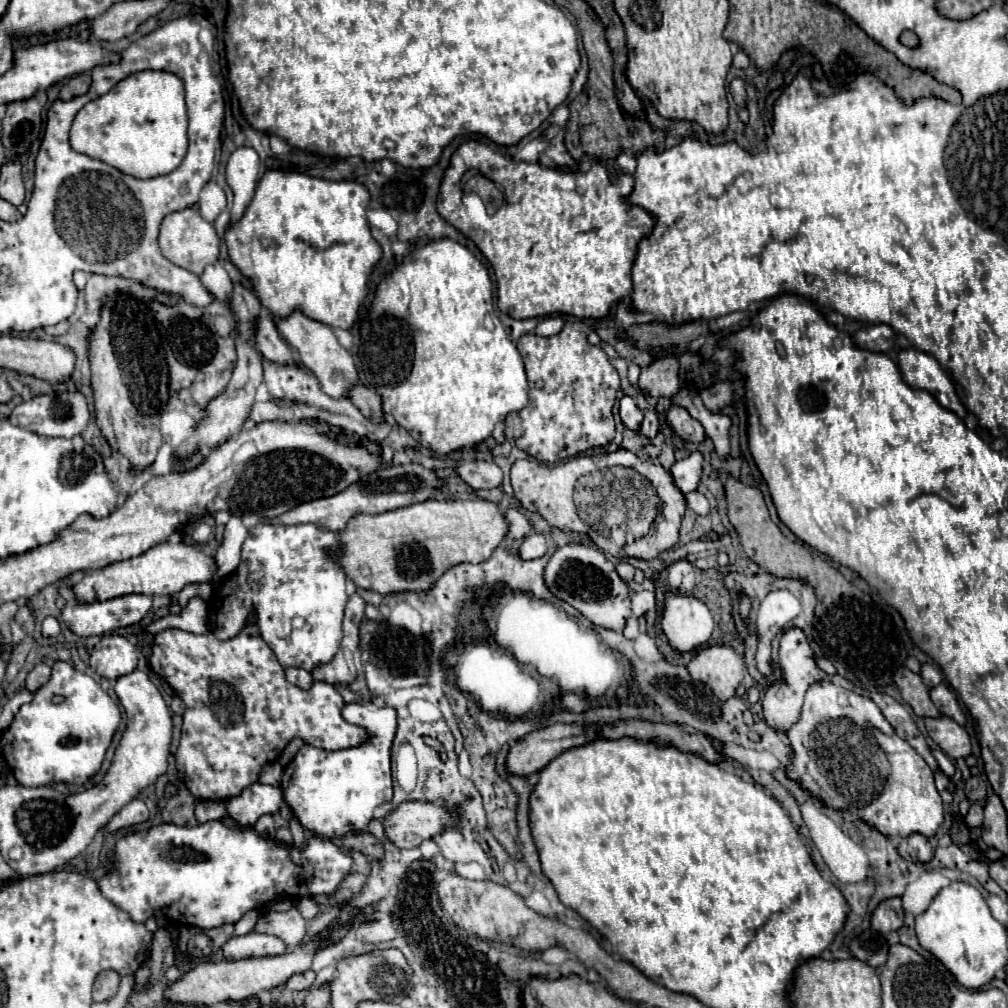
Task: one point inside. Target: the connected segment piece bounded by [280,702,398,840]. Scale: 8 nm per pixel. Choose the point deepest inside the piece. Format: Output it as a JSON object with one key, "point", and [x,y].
{"point":[332,793]}

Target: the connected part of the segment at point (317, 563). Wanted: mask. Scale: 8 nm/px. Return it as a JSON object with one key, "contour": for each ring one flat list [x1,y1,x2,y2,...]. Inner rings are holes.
{"contour":[[244,516,244,524,250,534,242,546,240,566,226,578,220,580,208,600,208,624,216,638,228,640,242,632,248,624,250,614,254,614,256,626,262,640,272,648,282,666,296,666,304,670,316,668,316,664,326,664,336,654,342,640,342,614,346,606,346,574,340,566,340,550,344,542,338,532,320,528,318,524,270,524,264,518]]}

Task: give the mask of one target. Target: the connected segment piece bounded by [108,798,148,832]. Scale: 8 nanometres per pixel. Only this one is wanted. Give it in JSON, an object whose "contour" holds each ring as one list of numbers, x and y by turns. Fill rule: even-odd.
{"contour":[[134,798,118,814,114,814,114,818,108,822,108,832,116,832,116,830,126,828,126,826,142,824,146,820,148,820,148,808,146,808,146,804,140,798]]}

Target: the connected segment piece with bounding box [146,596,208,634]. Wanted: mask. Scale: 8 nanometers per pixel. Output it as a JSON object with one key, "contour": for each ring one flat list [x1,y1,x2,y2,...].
{"contour":[[194,596,186,610,182,610,180,614,170,614,164,616,160,620,154,620,146,630,156,634,160,630,166,628,180,628,180,630,190,630,192,634,206,634,208,632,208,624,206,624,206,602,200,596]]}

